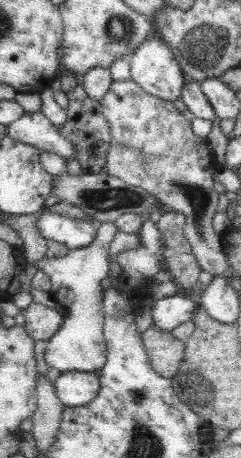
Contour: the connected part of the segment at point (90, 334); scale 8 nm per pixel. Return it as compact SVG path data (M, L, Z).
M102 222L99 227L96 240L91 245L84 249L70 249L70 251L62 257L43 257L39 261L38 269L45 271L52 280L52 288L49 292L55 302L59 303L65 310L68 311L68 316L60 332L48 341L47 350L45 350L44 359L46 363L57 369L59 372L64 373L67 371L82 371L94 373L95 371L102 370L108 361L108 353L106 346L106 339L104 338L104 315L102 311L101 301L103 301L103 286L101 282L107 278L109 274L110 263L110 248L111 243L119 228L114 222Z

